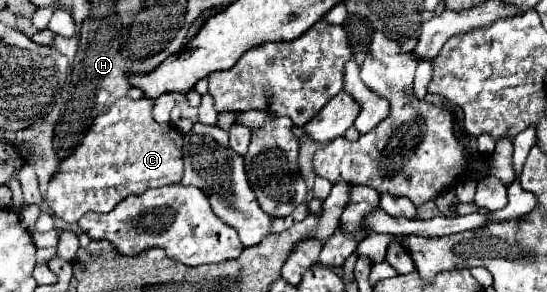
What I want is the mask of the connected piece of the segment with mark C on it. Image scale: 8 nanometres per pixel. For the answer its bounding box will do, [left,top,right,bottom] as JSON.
[45,96,183,224]

